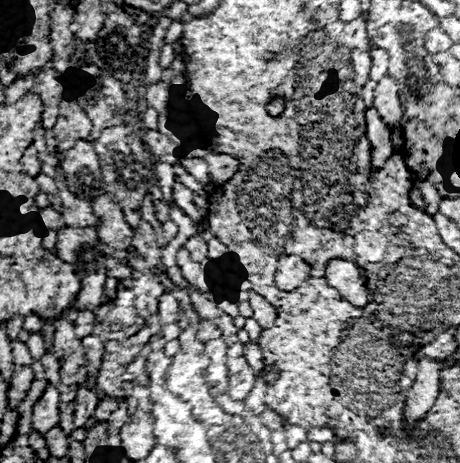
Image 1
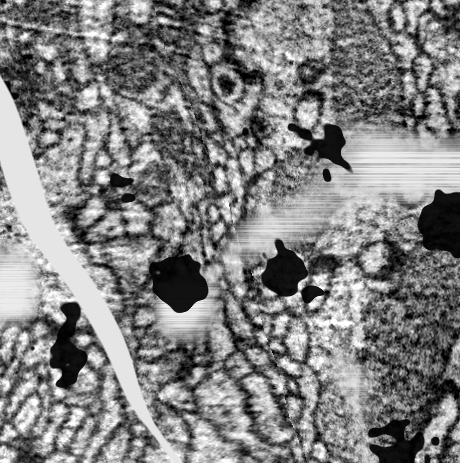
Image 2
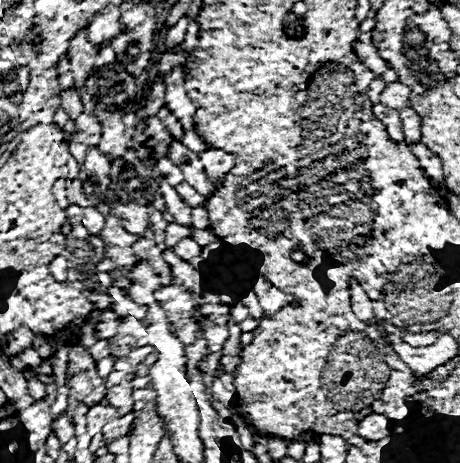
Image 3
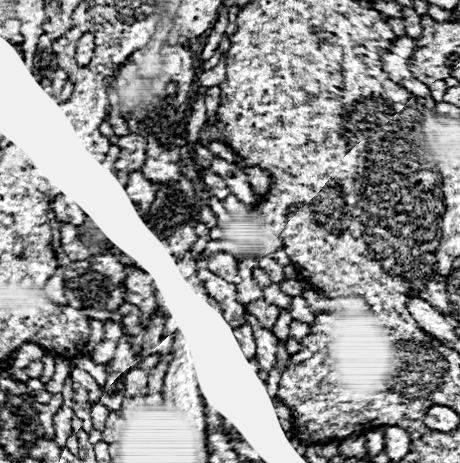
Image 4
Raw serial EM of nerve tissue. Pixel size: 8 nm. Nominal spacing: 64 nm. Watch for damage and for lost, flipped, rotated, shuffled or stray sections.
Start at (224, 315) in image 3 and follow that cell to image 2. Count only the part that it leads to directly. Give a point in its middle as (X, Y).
(236, 363)

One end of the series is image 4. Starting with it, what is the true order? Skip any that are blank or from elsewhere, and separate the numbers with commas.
4, 3, 1, 2

